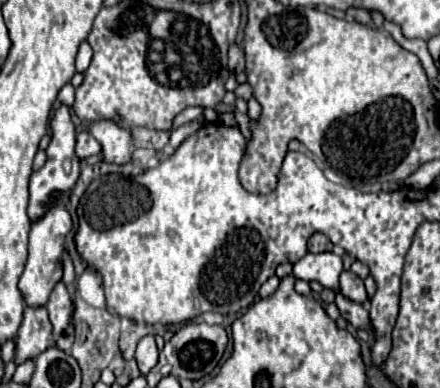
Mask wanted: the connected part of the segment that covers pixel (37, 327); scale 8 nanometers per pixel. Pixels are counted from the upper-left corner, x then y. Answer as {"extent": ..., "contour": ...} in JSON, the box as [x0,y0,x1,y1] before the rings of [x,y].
{"extent":[16,306,54,364],"contour":[[[26,306],[24,320],[16,334],[16,364],[22,364],[28,358],[36,358],[46,348],[54,346],[52,326],[44,306]]]}

